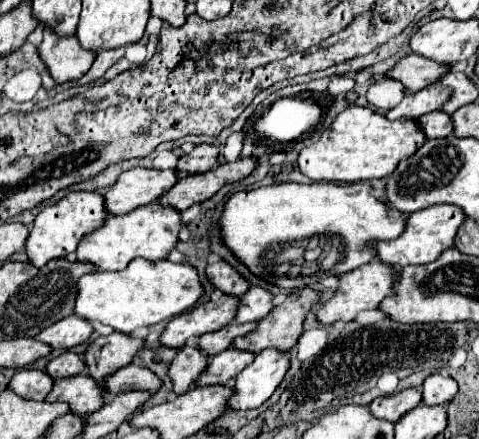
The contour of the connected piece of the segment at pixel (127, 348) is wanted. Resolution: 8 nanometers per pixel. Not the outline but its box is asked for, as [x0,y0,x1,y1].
[83,333,143,381]

